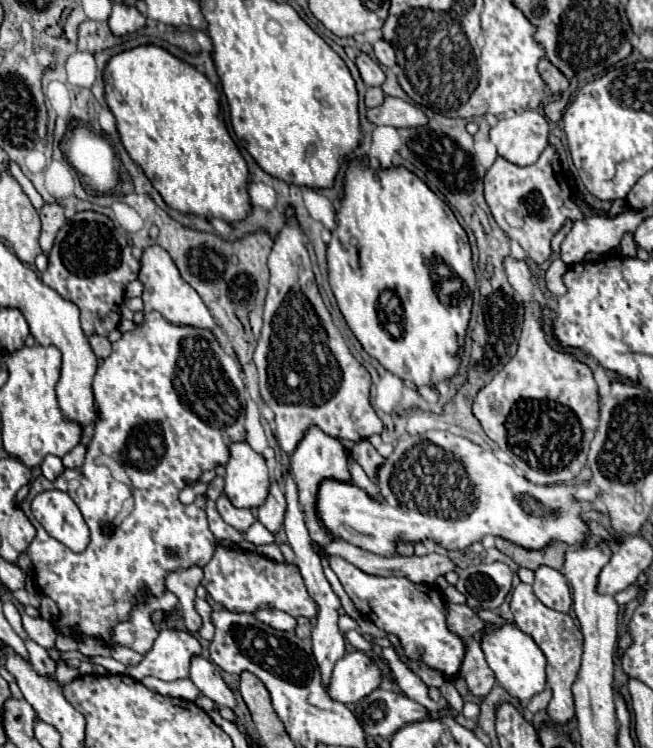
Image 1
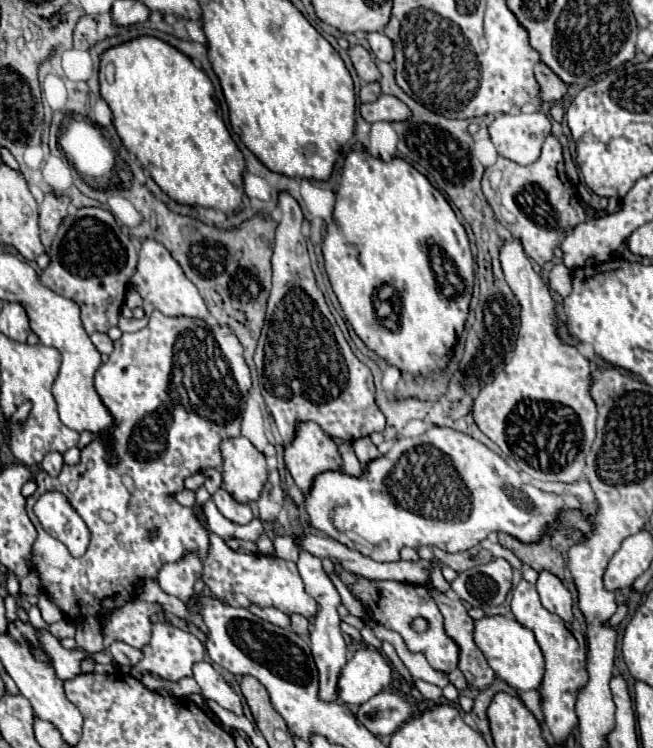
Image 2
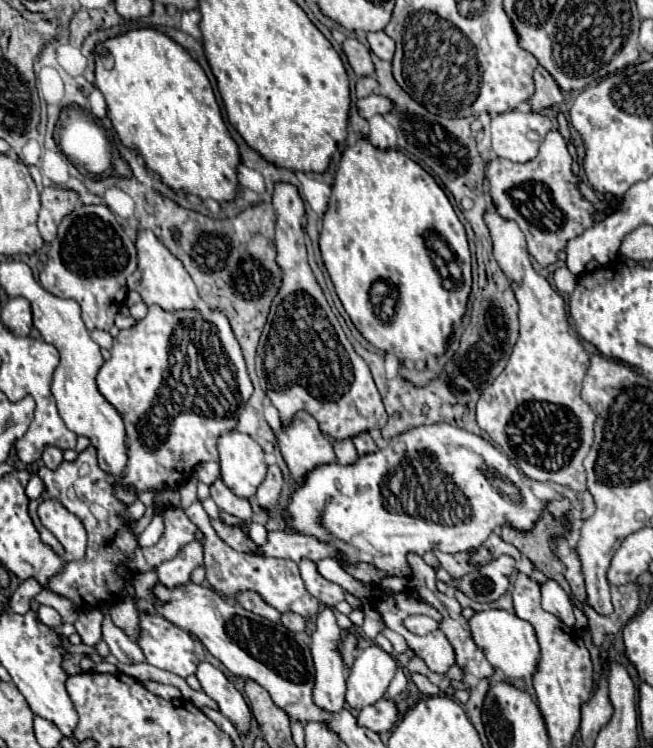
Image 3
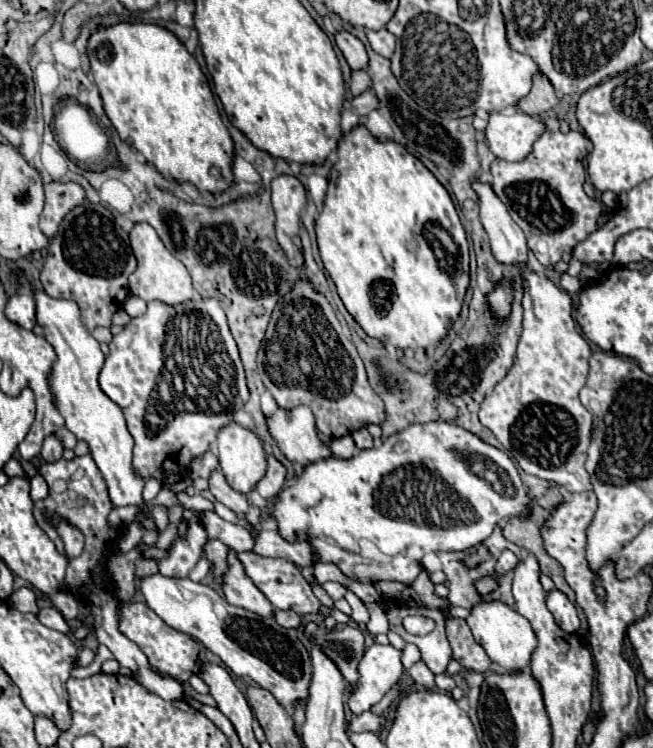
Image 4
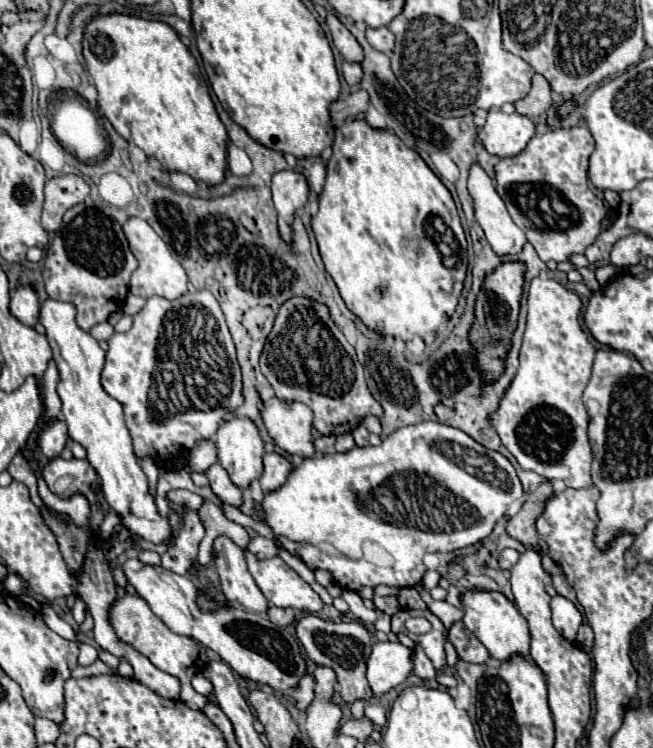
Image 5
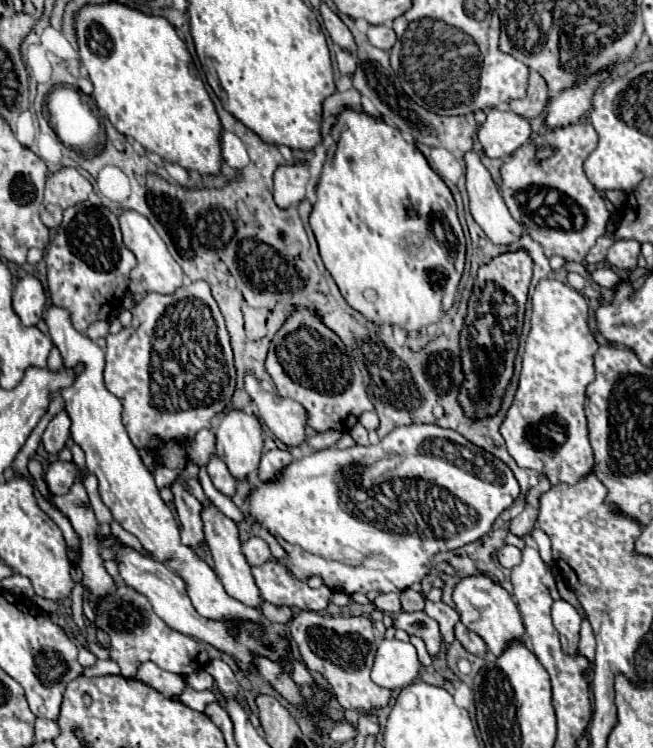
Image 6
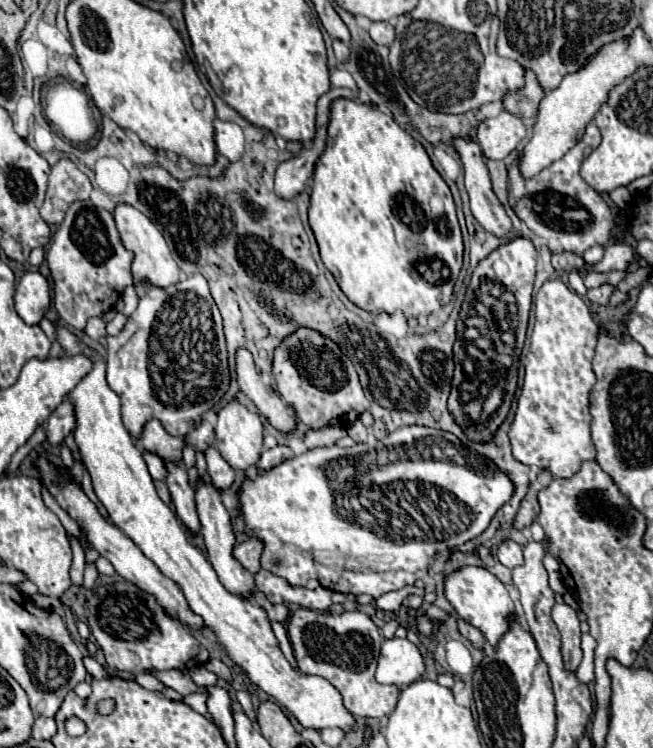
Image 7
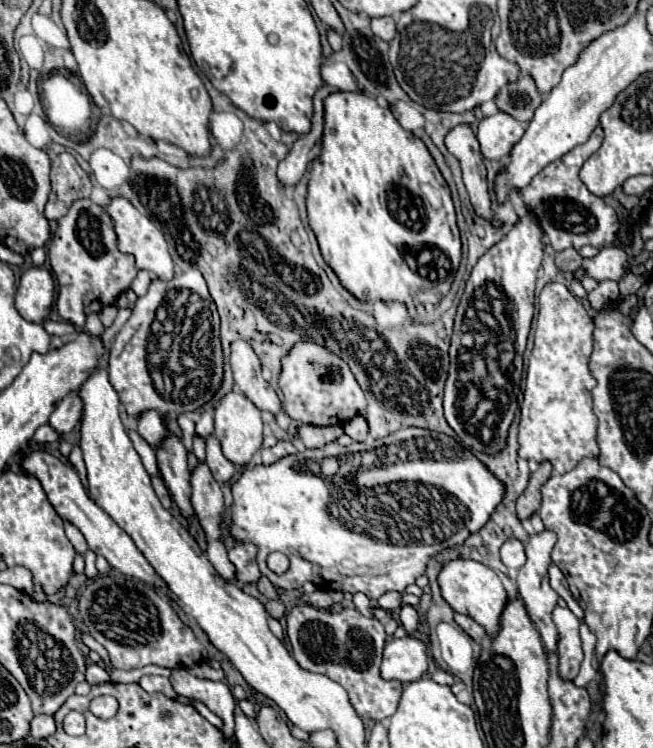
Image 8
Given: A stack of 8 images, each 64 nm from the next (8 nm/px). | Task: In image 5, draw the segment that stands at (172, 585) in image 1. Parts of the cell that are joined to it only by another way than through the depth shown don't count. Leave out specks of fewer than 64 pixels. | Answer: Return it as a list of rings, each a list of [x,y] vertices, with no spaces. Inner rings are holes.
[[[184,510],[184,526],[170,550],[162,556],[160,566],[174,574],[186,576],[186,572],[196,564],[198,544],[204,538],[204,526],[198,518],[198,512]]]

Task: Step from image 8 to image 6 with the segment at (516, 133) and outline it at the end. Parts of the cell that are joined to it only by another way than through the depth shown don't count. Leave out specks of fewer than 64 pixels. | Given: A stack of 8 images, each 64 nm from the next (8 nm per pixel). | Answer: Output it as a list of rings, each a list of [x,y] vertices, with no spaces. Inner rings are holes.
[[[490,110],[488,120],[478,130],[478,140],[490,158],[506,158],[530,140],[532,126],[514,112]]]

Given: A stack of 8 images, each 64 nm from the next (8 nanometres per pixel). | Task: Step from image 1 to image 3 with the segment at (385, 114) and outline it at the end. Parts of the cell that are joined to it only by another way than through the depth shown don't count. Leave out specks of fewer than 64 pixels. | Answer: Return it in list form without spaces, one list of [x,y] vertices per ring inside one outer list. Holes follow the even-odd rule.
[[[372,94],[368,98],[358,100],[356,108],[358,108],[358,114],[362,118],[370,120],[374,114],[388,114],[388,112],[392,112],[392,100],[388,100],[386,96],[380,96],[380,94]]]

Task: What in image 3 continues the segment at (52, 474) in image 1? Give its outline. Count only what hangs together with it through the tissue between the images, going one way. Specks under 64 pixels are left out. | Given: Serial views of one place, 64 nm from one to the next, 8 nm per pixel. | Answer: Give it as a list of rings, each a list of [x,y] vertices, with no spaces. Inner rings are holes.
[[[48,446],[44,450],[44,454],[42,454],[42,462],[44,462],[46,468],[56,470],[60,466],[60,462],[62,462],[62,452],[58,448],[54,448],[54,446]]]

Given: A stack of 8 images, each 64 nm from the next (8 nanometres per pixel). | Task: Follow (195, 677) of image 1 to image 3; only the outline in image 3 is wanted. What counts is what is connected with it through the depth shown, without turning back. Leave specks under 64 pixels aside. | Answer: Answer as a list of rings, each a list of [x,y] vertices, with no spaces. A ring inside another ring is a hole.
[[[202,662],[198,664],[198,670],[196,670],[196,678],[202,686],[202,690],[218,702],[220,706],[220,712],[230,718],[230,722],[242,730],[242,732],[248,732],[250,728],[250,708],[248,704],[244,702],[242,694],[234,688],[234,684],[218,670],[214,668],[210,662]]]

